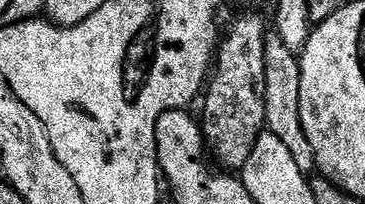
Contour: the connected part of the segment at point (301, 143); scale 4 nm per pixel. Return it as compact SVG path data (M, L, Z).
M276 32L266 33L265 51L263 52L263 68L265 69L265 130L279 136L287 148L291 148L291 156L295 156L295 164L306 176L314 173L317 161L311 148L311 140L307 140L307 132L303 132L303 122L299 116L299 80L301 79L301 60L298 51L287 48Z

